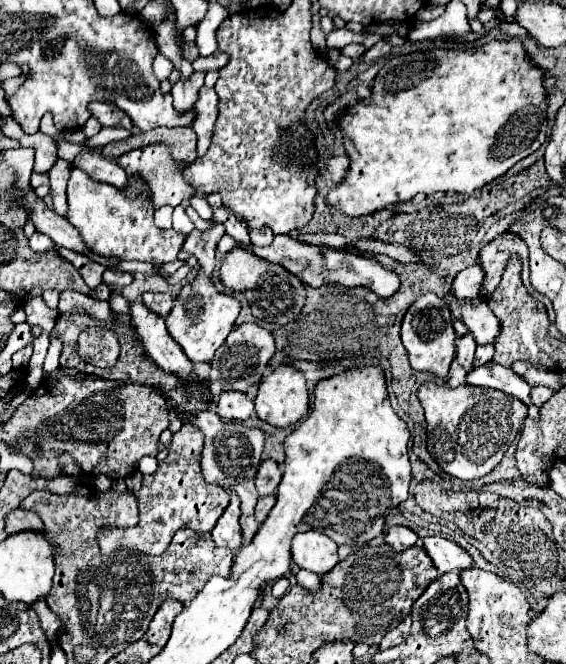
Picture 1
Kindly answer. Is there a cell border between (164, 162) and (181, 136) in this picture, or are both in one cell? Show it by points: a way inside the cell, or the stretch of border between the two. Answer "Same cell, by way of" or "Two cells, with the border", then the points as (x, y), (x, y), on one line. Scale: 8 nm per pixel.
Two cells, with the border (117, 158), (130, 151), (134, 151), (134, 149), (163, 143), (169, 147), (174, 159), (177, 160)

